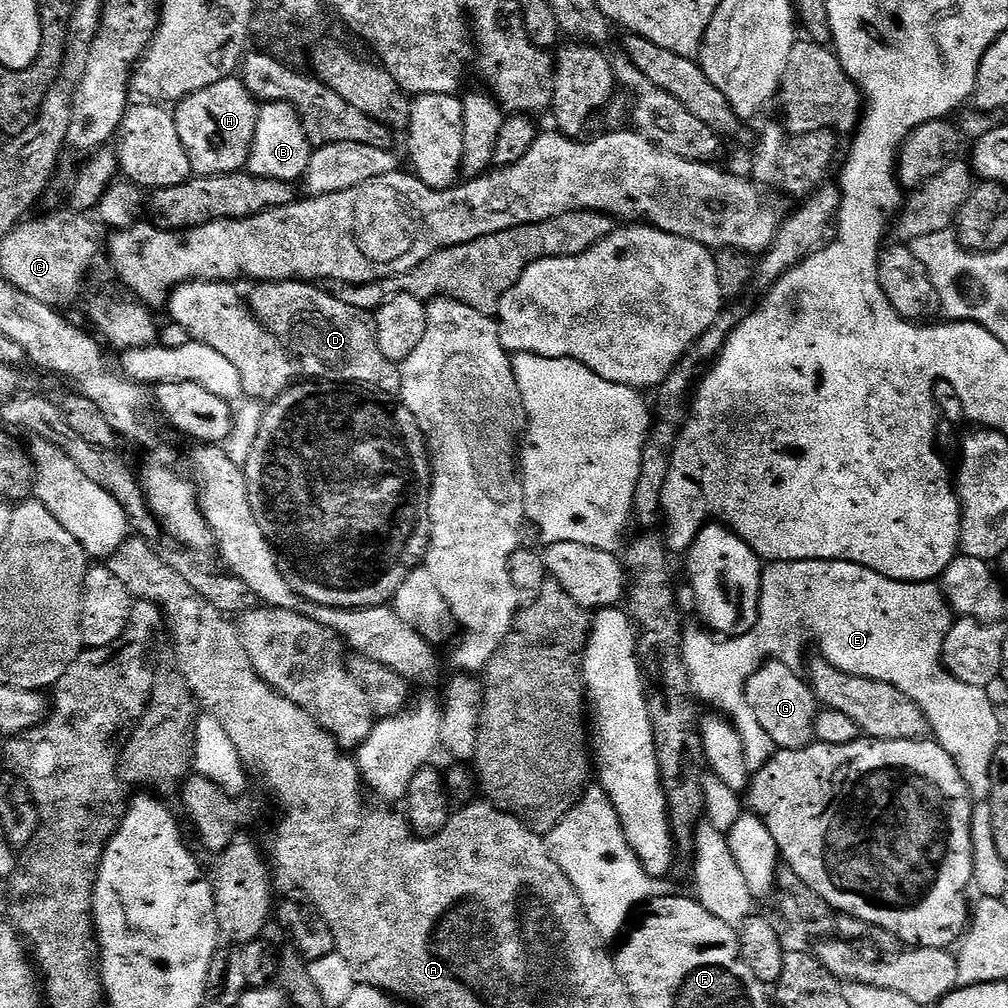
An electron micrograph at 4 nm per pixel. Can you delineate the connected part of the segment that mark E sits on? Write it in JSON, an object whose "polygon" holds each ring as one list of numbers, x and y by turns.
{"polygon":[[778,560,769,563,763,569,761,574,761,594,760,594,760,610,757,622,752,628,747,629,743,634,733,635,731,638,704,640,706,635,703,627,698,628,685,627,682,632,680,642,680,653,684,656,684,665,688,671,688,681,692,684,693,693,701,701,712,707,721,717,725,717,732,724,734,730,741,736,742,747,745,750,746,762,752,770,759,770,772,759,777,751,777,746,770,738,770,734,766,734,766,730,762,730,762,725,758,723,757,716,754,715,754,710,750,706,750,702,746,698,744,691,749,680,764,667,770,660,779,660,782,664,789,666,799,665,800,655,804,652,804,647,807,644,816,643,820,647,819,655,836,668,839,672,846,674,861,676,878,682,886,682,890,686,894,686,894,690,902,690,902,694,906,694,906,698,910,698,922,710,922,714,926,714,928,719,928,727,931,735,934,737,937,744,942,746,942,750,946,750,946,754,950,754,950,758,954,758,954,766,958,766,958,770,962,774,962,778,966,782,969,792,977,801,987,801,992,794,992,781,994,779,994,771,992,772,992,764,997,763,996,751,1000,749,1002,737,1000,737,1000,716,998,708,993,705,984,690,975,688,974,686,966,686,966,682,958,682,958,678,954,678,949,674,948,669,944,667,944,643,948,637,948,632,951,630,954,623,954,613,948,607,948,599,944,596,943,591,935,583,925,582,922,584,911,584,910,582,902,582,901,580,891,580,882,574,878,574,874,570,870,570,866,566,858,566,854,562,846,562,845,560]]}

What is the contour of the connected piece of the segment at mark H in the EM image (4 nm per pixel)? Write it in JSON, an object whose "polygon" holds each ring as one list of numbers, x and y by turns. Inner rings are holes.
{"polygon":[[240,78,214,82,214,86,206,86,179,101,174,108,178,138,182,138,182,146,186,146,186,154,190,154,193,173,196,176,221,176,241,171,247,165,252,153,260,109,261,105,252,97,250,90,246,90,243,79]]}

